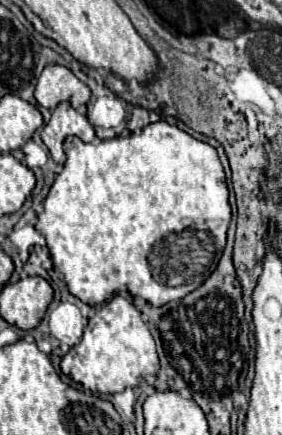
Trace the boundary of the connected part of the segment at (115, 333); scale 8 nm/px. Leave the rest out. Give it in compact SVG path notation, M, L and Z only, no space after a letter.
M113 296L89 318L81 342L63 356L61 370L71 380L79 382L91 392L115 394L123 392L125 388L137 386L149 374L157 374L159 358L155 350L155 340L141 320L139 310L123 296Z

